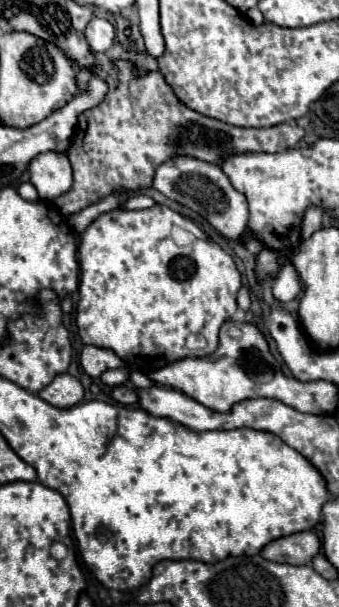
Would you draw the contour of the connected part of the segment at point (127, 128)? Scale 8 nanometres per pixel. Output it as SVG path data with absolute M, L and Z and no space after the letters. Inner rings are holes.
M116 59L114 65L118 69L116 89L108 89L98 107L86 109L86 113L78 117L76 133L68 149L74 185L66 195L54 201L54 207L64 217L78 213L118 189L138 191L150 187L156 167L176 155L220 165L226 157L242 153L282 153L304 137L304 131L290 123L266 129L244 129L210 119L180 103L158 71L140 75L136 63L130 59Z

